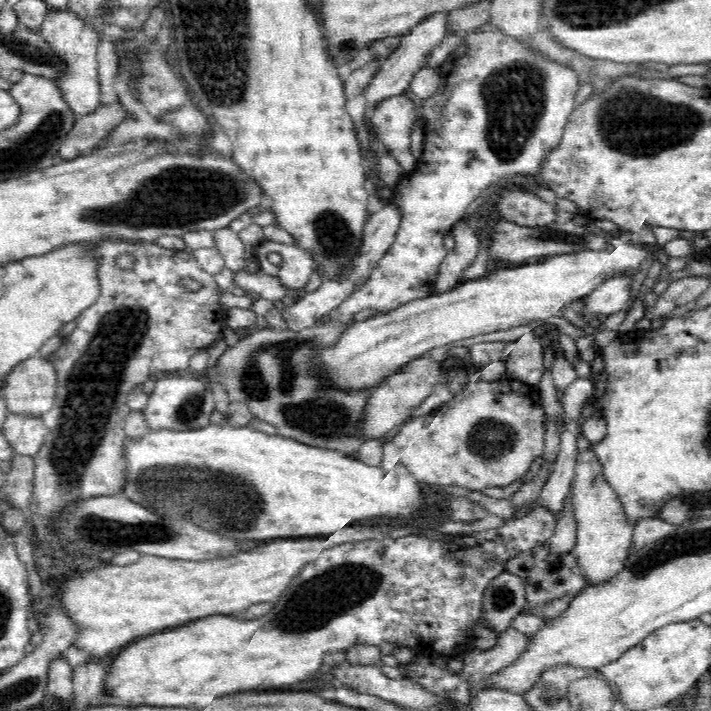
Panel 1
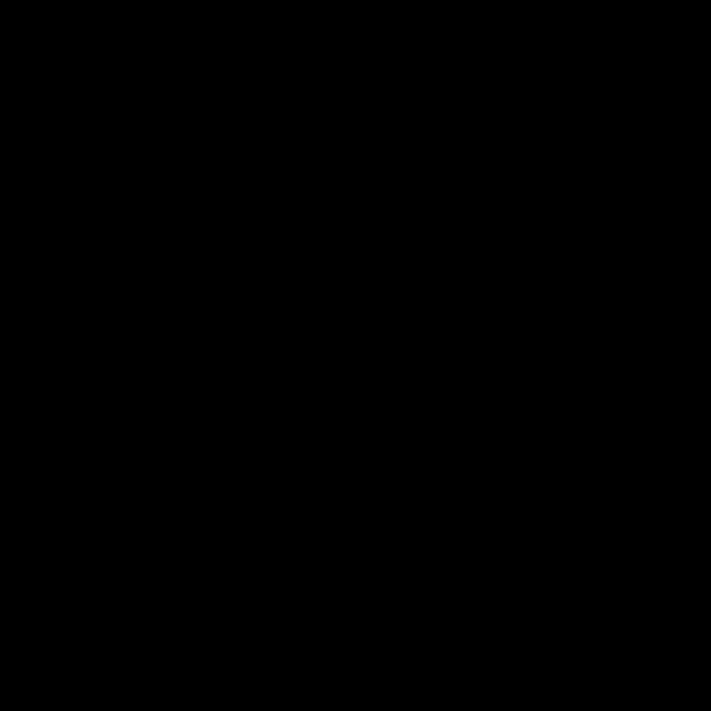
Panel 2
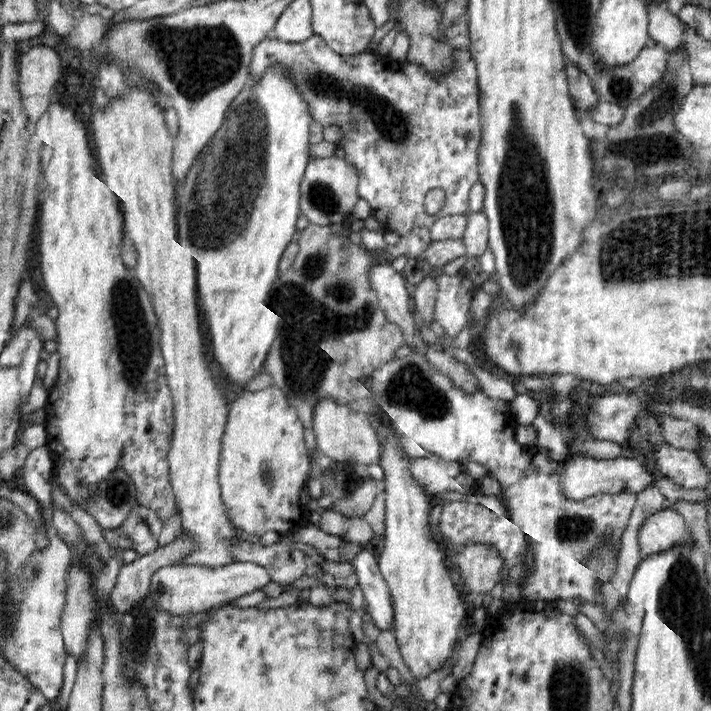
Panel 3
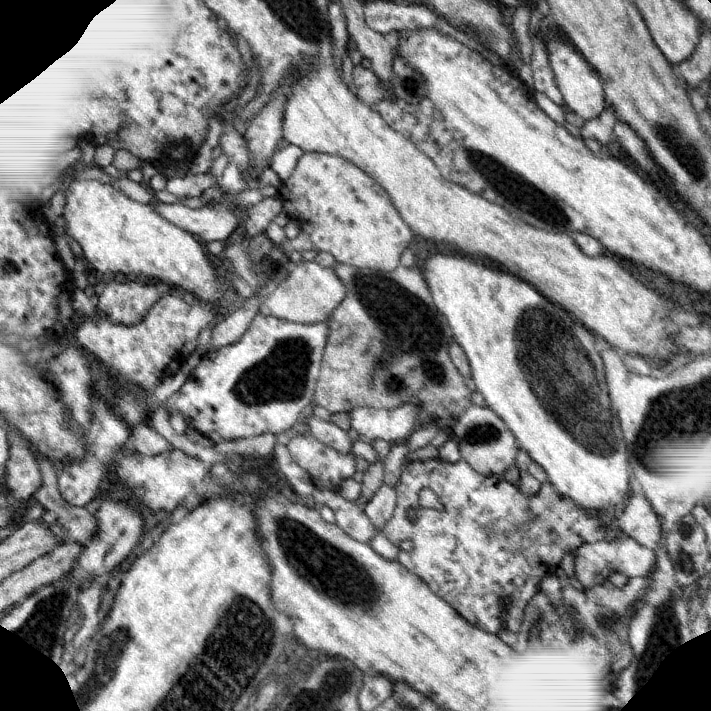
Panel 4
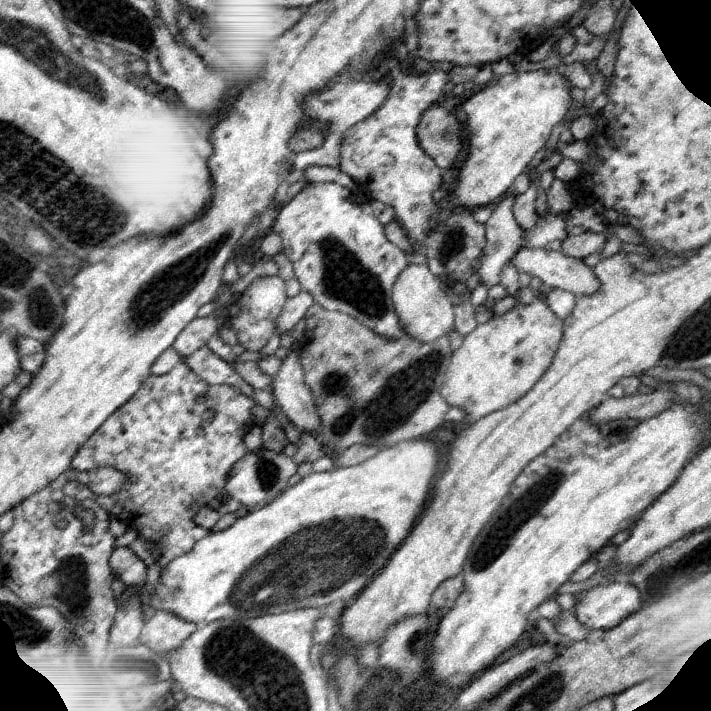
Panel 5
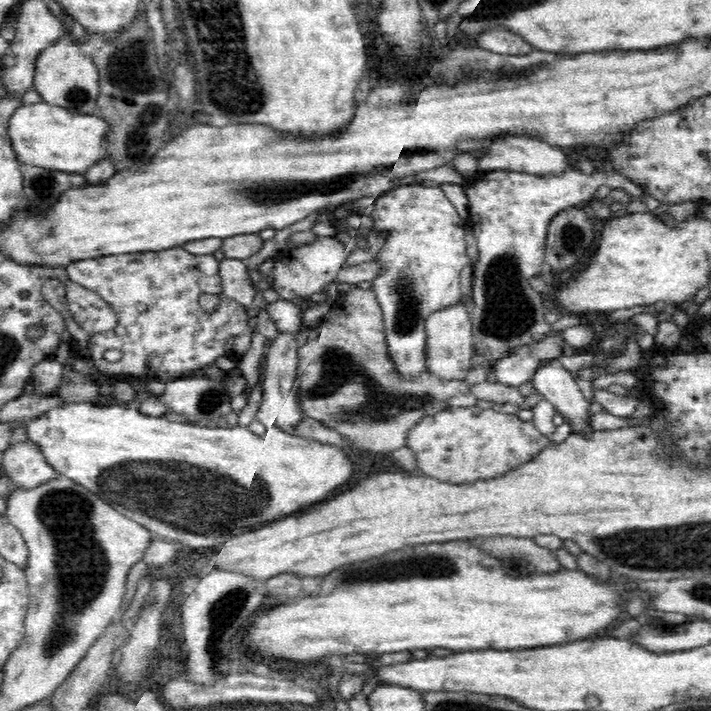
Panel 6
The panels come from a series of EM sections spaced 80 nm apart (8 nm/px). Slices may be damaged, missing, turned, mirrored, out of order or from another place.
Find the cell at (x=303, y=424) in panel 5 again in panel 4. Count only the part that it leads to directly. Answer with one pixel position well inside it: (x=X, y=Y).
(x=378, y=424)

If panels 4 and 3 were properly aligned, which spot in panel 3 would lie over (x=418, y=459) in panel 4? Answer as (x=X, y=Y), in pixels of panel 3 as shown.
(x=385, y=234)

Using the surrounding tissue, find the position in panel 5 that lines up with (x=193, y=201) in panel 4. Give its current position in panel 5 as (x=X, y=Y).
(x=525, y=208)

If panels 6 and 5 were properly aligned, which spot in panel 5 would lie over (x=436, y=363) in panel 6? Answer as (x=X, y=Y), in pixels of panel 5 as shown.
(x=424, y=319)

